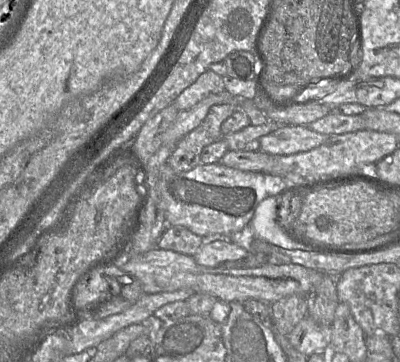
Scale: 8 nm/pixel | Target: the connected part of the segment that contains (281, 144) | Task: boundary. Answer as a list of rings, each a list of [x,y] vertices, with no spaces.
[[[308,125],[281,126],[259,139],[259,149],[271,155],[291,155],[312,150],[328,137],[311,130]]]

